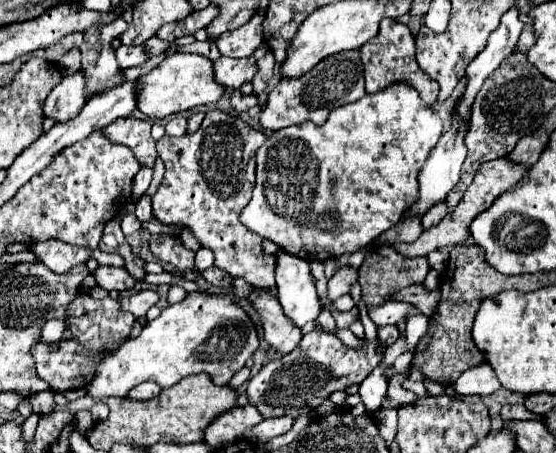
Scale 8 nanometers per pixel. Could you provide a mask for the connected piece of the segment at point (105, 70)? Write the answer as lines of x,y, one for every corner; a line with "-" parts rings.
118,16
110,24
96,24
84,32
84,42
80,44
82,52
82,72
86,76
86,92
88,98
116,88
124,82
122,68
116,60
116,50
112,48
112,40
120,38
120,34
128,28
126,20

